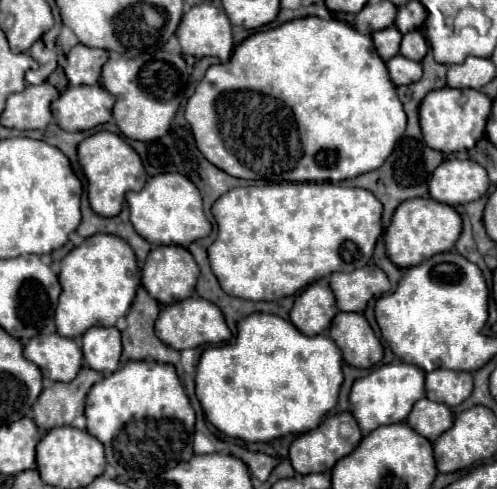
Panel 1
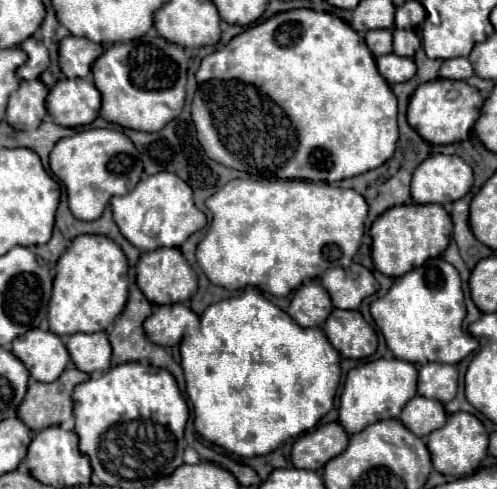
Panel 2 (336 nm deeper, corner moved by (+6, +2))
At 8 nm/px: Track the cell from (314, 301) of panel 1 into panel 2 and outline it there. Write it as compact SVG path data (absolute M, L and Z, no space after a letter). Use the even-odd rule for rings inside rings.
M306 281L294 293L288 313L302 327L320 327L332 311L332 301L318 281Z

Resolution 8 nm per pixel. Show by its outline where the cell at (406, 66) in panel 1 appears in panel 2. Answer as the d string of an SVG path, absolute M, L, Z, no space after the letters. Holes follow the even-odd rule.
M388 53L388 55L382 55L376 59L376 65L378 65L378 71L382 73L382 77L388 81L388 83L402 83L402 81L408 81L414 77L416 73L416 65L412 59L408 57L398 57L394 53Z

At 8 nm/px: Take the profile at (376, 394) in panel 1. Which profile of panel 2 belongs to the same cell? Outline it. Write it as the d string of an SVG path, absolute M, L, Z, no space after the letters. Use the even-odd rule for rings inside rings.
M378 359L350 369L340 395L340 425L348 435L354 435L370 423L398 417L406 401L416 395L416 377L416 367L400 359Z

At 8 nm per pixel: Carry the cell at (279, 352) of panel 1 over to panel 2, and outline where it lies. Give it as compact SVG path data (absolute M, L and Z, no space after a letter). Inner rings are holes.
M248 287L248 289L246 289L246 291L244 291L244 293L242 293L242 295L238 295L238 297L232 297L232 299L222 299L222 301L218 301L218 303L214 303L214 305L210 305L210 307L208 307L208 309L206 309L206 311L204 311L204 313L202 313L202 315L199 315L199 316L198 316L198 317L200 317L200 321L198 321L198 331L194 331L194 333L188 333L188 335L184 335L184 339L182 339L182 341L180 341L180 343L178 343L178 345L172 345L172 346L179 346L179 348L180 348L180 355L181 355L181 367L182 367L182 369L184 369L184 377L186 377L186 393L188 393L188 397L190 397L190 401L192 401L192 407L194 407L194 429L196 429L196 431L198 431L198 435L200 435L200 437L204 437L204 439L206 439L206 441L210 441L210 443L214 443L214 445L218 445L218 447L222 447L222 449L226 449L226 451L230 451L230 453L234 453L234 455L240 455L240 457L256 457L256 455L268 455L268 453L272 453L272 451L274 451L274 449L278 449L278 447L280 447L280 445L282 445L282 443L284 443L284 441L288 441L288 439L292 439L292 437L298 437L298 435L302 435L302 433L304 433L304 431L310 431L310 429L314 429L314 427L316 427L316 423L318 423L318 421L320 421L320 419L322 419L322 417L324 417L324 415L326 415L326 413L328 413L328 411L330 411L330 409L332 409L332 405L334 405L334 395L336 395L336 387L338 387L338 379L340 379L340 353L338 353L338 351L336 351L336 349L334 349L334 347L332 347L332 345L330 345L330 341L328 341L328 339L326 339L326 335L324 335L324 331L322 331L322 329L318 329L318 327L300 327L300 325L298 325L298 323L296 323L296 321L294 321L294 319L292 319L292 317L290 317L290 315L288 315L288 313L284 313L284 311L282 311L282 309L280 309L280 307L276 307L276 305L274 305L274 303L272 303L272 301L268 301L268 299L266 299L266 297L264 297L264 295L262 295L262 291L260 291L260 289L256 289L256 287Z

